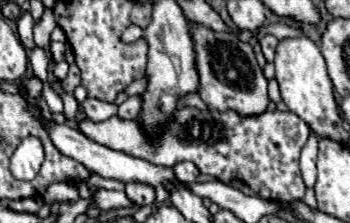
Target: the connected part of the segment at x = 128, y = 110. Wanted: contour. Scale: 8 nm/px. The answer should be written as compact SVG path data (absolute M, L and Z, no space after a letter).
M131 96L119 106L117 118L121 118L121 120L135 120L139 116L139 112L141 112L141 98L139 96Z

